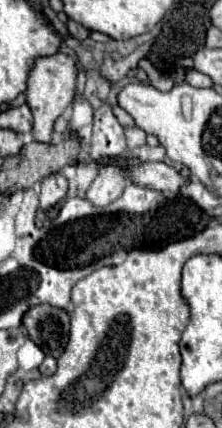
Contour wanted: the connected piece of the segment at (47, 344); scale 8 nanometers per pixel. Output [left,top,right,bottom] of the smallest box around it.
[23,305,69,357]

